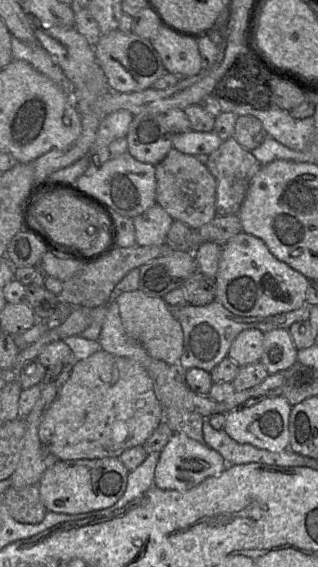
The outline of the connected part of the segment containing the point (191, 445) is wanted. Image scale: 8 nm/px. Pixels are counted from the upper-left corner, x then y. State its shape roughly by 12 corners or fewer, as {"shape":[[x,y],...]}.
{"shape":[[174,432],[154,486],[187,491],[227,467],[204,443]]}

